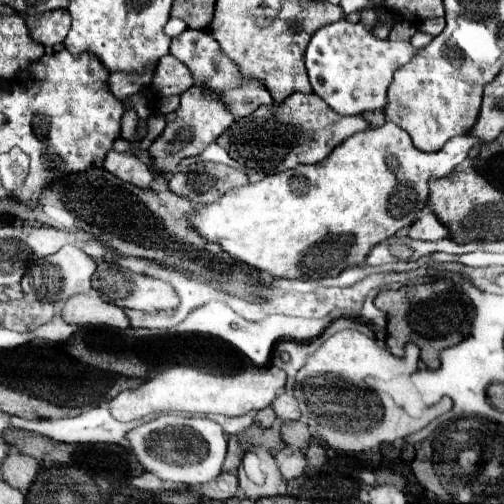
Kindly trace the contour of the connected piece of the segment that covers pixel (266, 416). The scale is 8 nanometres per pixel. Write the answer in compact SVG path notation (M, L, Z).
M265 408L265 410L257 412L257 416L255 416L255 424L261 426L261 428L269 428L275 422L277 422L277 416L273 414L273 408Z

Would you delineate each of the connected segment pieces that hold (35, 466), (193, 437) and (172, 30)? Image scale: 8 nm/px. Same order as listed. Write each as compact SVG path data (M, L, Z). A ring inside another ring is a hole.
M15 452L3 460L1 478L25 494L37 474L37 470L39 470L39 462L35 458Z
M163 414L133 428L127 438L147 472L153 472L161 480L181 482L187 486L197 486L213 480L223 470L223 460L227 454L227 434L223 428L209 418L197 416Z
M171 18L167 24L165 24L165 34L175 38L179 34L183 34L187 30L187 24L181 20L181 18Z

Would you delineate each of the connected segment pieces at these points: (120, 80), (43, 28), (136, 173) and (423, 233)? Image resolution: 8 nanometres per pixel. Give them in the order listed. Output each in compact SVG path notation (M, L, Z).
M115 72L109 76L109 92L123 100L131 94L137 94L143 86L147 86L151 82L151 74L133 74L133 76L125 76L123 72Z
M51 10L37 16L27 16L27 28L31 38L49 48L65 40L69 26L71 26L71 16L67 10Z
M109 150L109 154L105 156L103 168L109 170L113 176L121 178L123 182L131 182L139 188L149 188L149 184L153 182L153 172L147 164L143 164L135 154L131 152L115 152Z
M423 214L413 222L413 226L409 226L409 238L415 240L441 240L447 236L447 228L433 214Z

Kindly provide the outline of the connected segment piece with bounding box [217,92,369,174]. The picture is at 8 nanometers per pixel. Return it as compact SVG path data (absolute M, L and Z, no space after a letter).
M295 92L281 104L259 106L251 116L235 120L217 138L217 144L221 144L241 166L263 174L277 174L297 164L321 162L337 144L365 128L369 128L369 124L361 116L335 114L317 94Z

